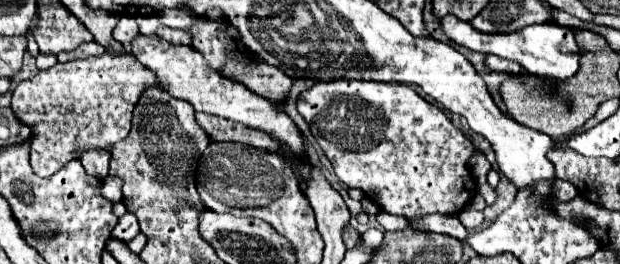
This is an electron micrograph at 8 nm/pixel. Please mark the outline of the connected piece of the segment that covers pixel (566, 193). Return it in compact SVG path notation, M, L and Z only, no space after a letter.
M558 180L556 192L558 192L560 200L570 200L572 196L578 196L578 188L572 182L568 182L568 180Z

